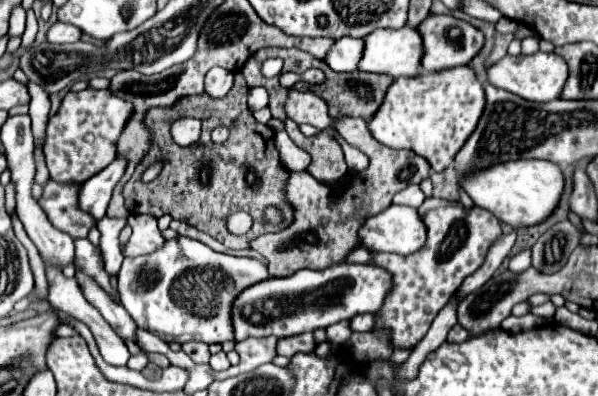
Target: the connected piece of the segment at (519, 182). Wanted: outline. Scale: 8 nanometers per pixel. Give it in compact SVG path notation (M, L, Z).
M512 160L468 172L460 178L460 186L474 200L476 206L490 210L498 220L510 224L512 228L526 228L542 222L552 214L560 200L564 178L560 166L554 162Z

